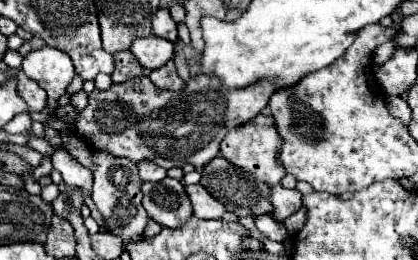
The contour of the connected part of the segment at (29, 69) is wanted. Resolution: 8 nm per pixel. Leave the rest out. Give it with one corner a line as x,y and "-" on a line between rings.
44,45
38,51
30,51
22,61
22,71
38,81
40,87
48,93
48,107
56,111
56,101
66,93
74,73
74,65
70,55
56,47

